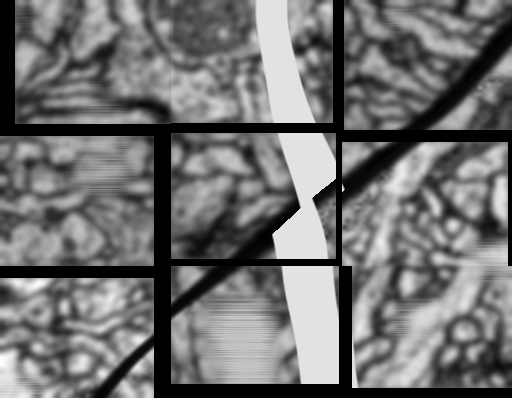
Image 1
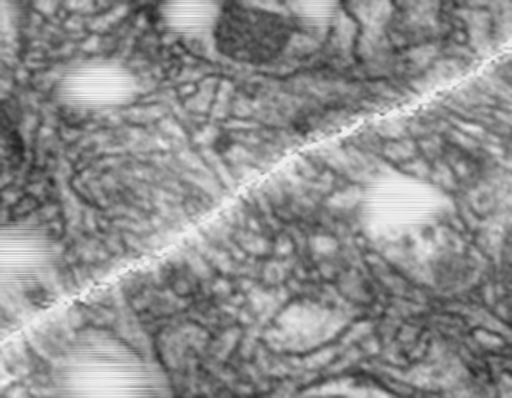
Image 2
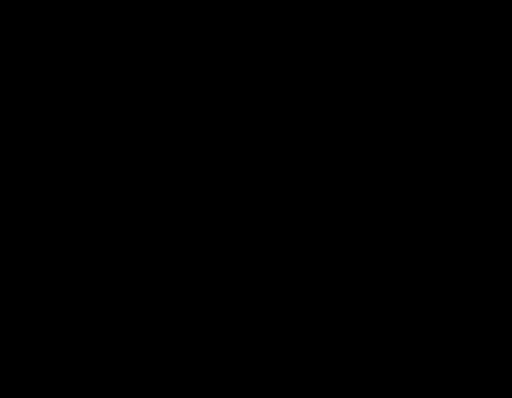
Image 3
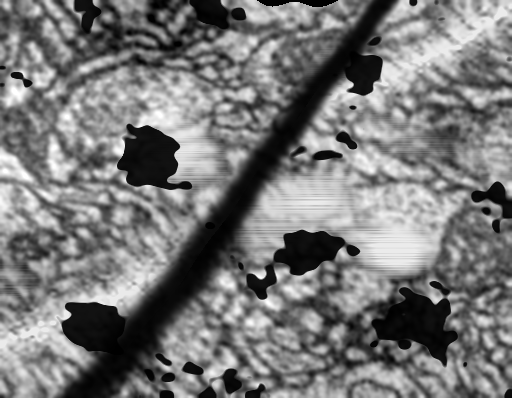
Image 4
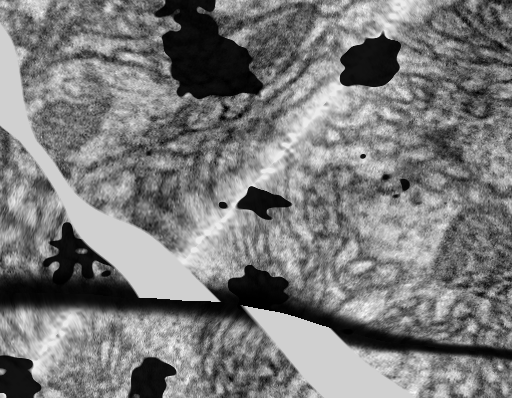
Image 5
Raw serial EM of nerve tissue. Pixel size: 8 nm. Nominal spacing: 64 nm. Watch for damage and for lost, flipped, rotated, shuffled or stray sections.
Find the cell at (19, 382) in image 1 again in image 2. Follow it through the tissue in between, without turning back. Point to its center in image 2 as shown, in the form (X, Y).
(441, 371)

